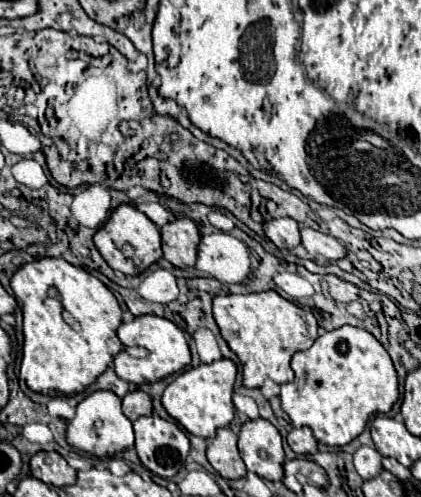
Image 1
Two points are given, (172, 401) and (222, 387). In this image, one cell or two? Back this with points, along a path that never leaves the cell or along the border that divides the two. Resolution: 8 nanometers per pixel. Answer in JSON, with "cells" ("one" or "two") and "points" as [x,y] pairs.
{"cells":"one","points":[[197,391]]}

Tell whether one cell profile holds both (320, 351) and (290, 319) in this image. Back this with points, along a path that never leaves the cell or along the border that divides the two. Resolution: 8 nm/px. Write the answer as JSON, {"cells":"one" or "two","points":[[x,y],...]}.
{"cells":"two","points":[[281,386],[291,383],[295,379],[295,373],[291,368],[292,357],[298,351],[305,351],[312,347],[321,332]]}

